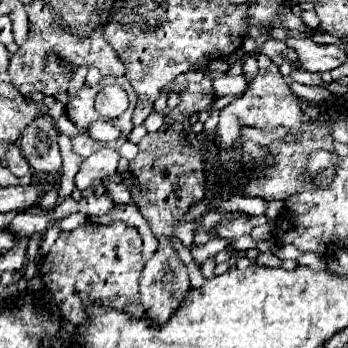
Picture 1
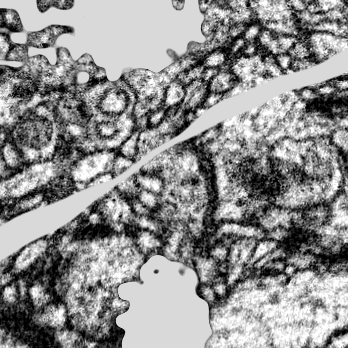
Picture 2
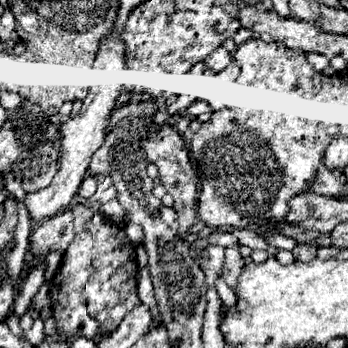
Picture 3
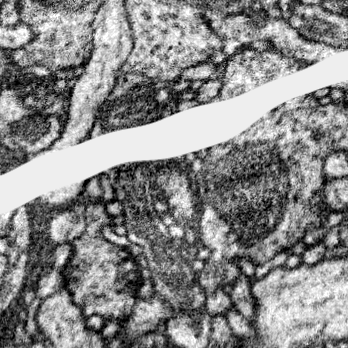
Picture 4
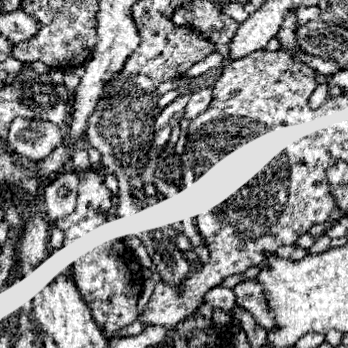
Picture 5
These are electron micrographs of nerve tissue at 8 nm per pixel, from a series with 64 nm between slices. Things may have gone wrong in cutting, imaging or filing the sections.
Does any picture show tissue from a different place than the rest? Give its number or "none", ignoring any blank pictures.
none

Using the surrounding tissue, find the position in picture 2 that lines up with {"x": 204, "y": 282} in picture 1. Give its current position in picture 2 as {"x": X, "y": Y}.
{"x": 212, "y": 297}

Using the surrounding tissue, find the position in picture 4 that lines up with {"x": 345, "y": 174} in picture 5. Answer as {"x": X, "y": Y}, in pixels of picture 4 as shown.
{"x": 344, "y": 175}

